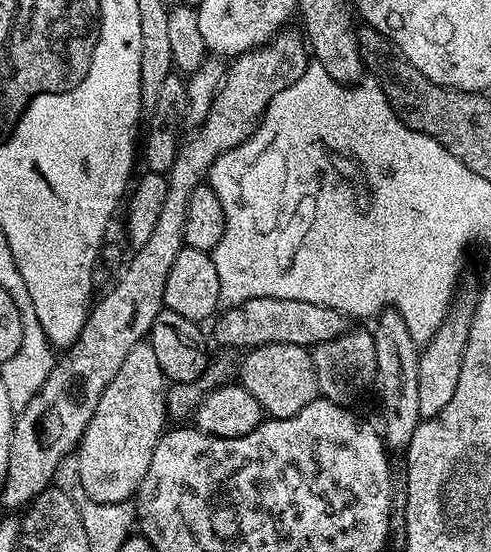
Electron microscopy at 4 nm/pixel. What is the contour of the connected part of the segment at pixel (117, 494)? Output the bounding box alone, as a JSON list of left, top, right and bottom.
[75,342,167,503]

